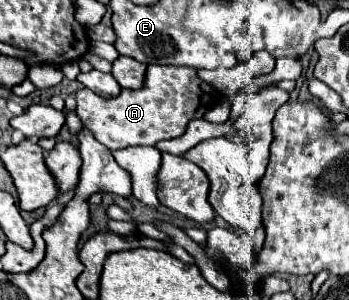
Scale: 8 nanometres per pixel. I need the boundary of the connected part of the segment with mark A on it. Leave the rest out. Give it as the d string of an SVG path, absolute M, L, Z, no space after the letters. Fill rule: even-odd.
M149 65L143 89L122 89L117 97L101 97L89 89L81 89L75 93L75 111L83 125L93 131L95 139L111 151L131 145L155 145L161 139L181 137L187 131L187 123L195 119L201 105L201 83L193 67Z

